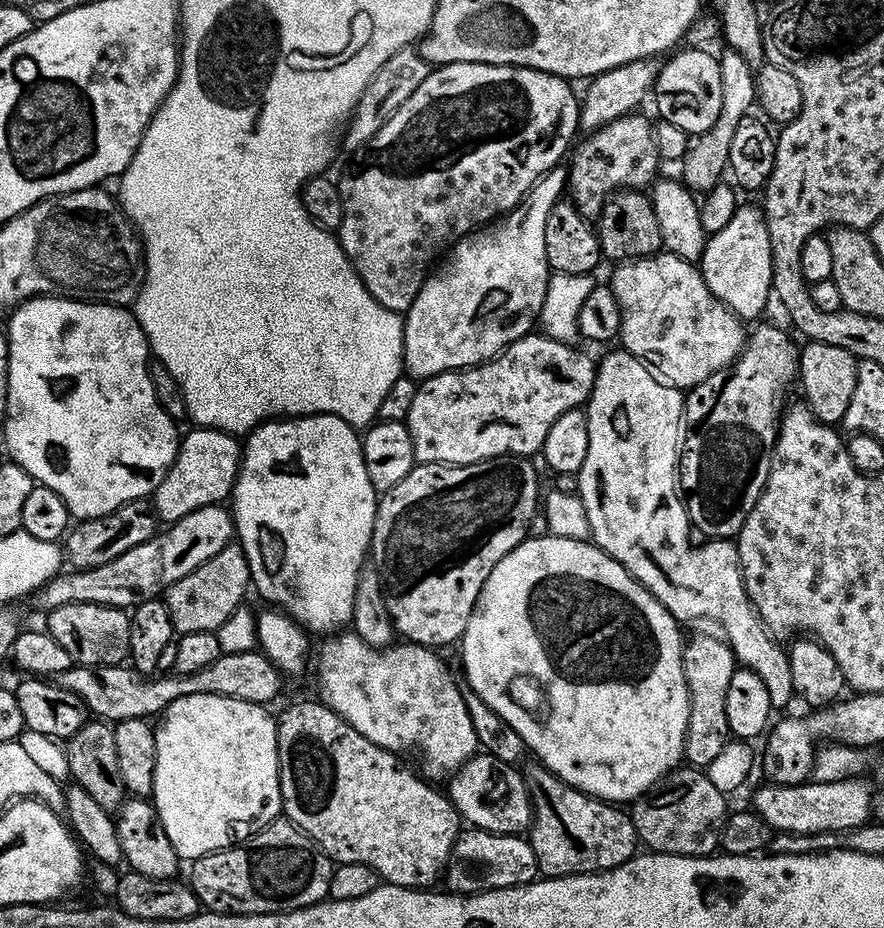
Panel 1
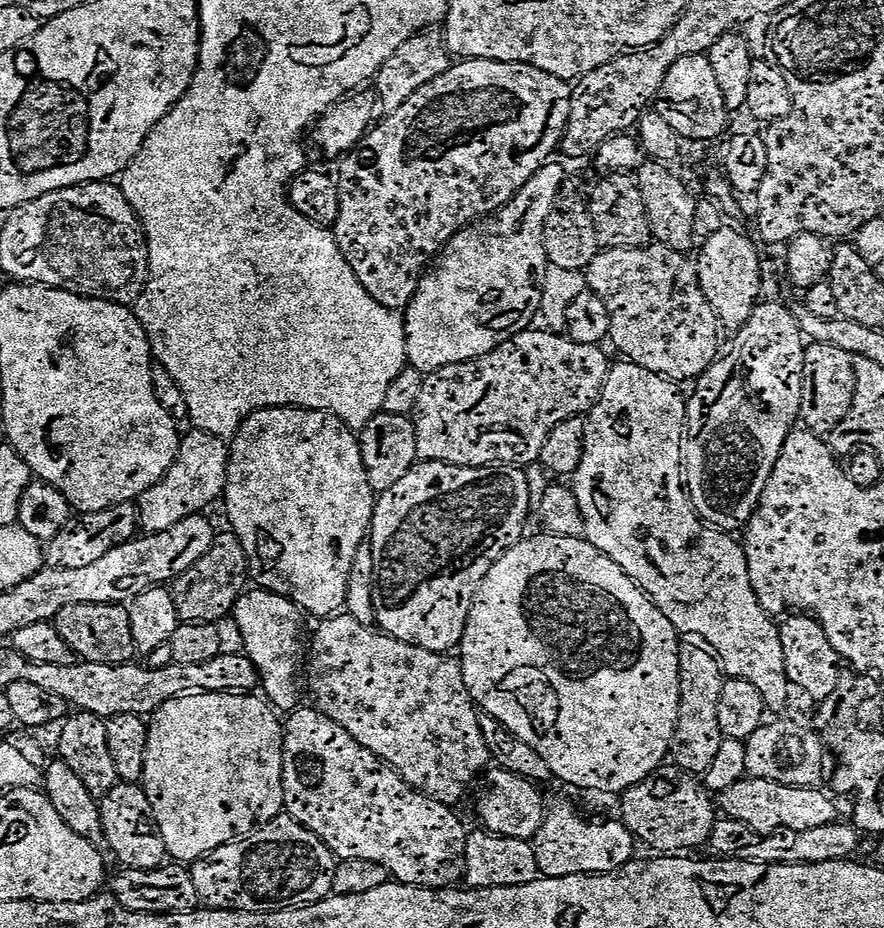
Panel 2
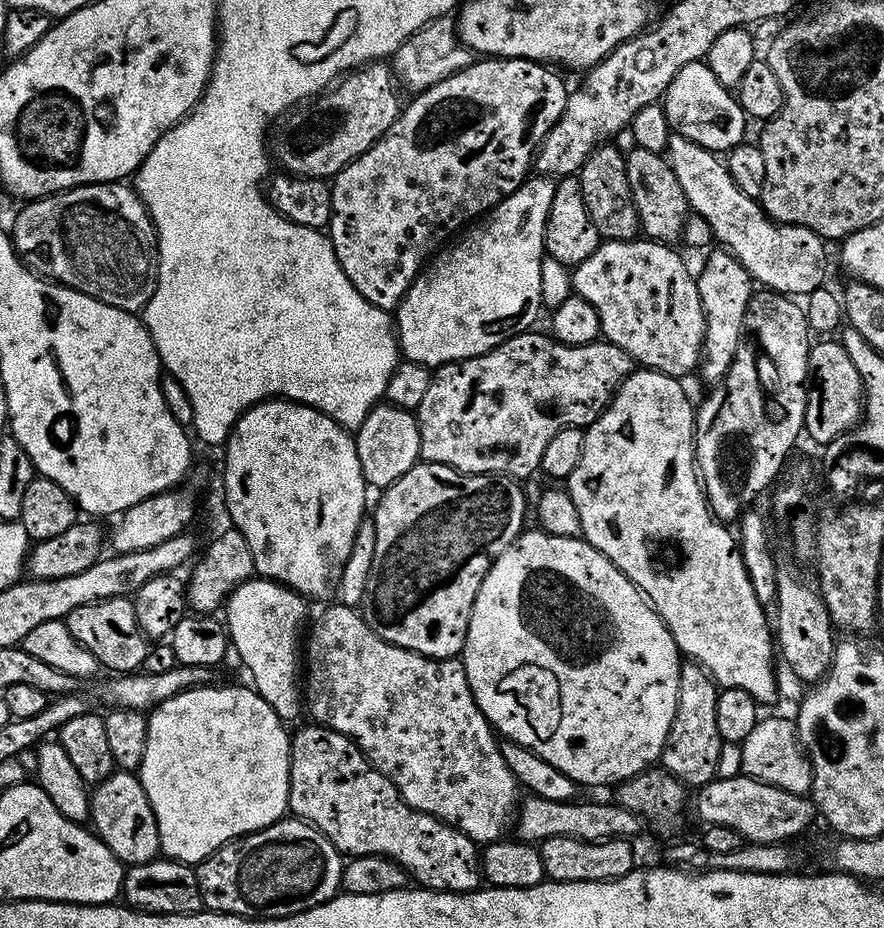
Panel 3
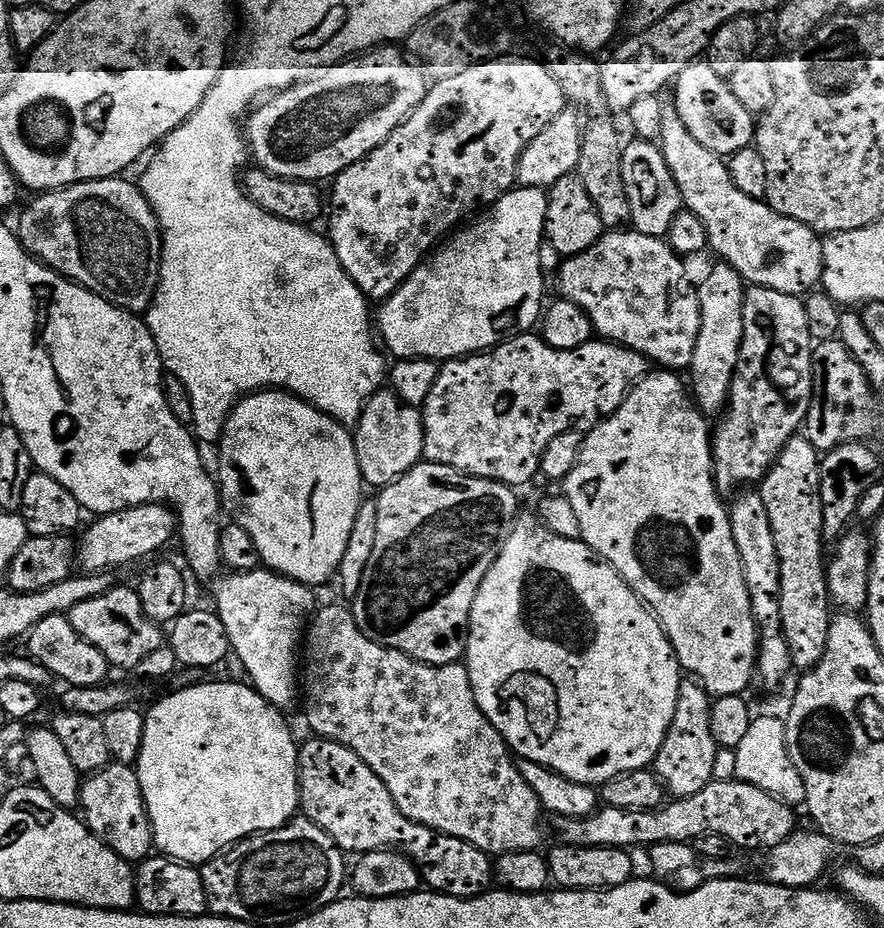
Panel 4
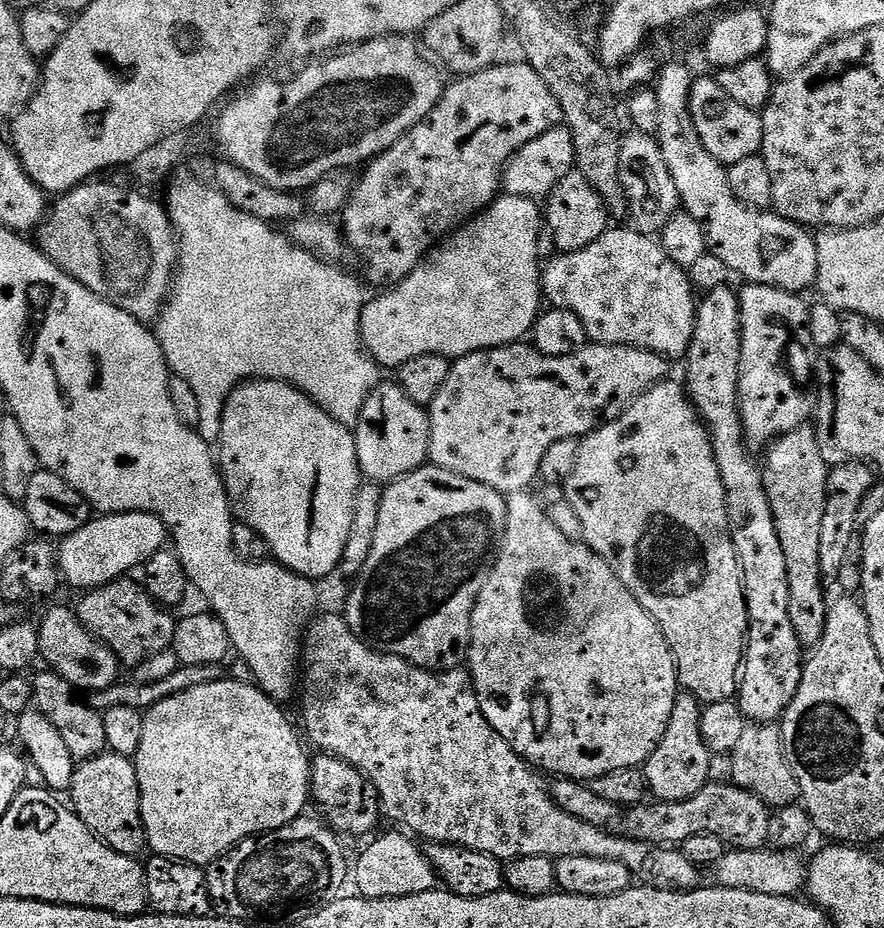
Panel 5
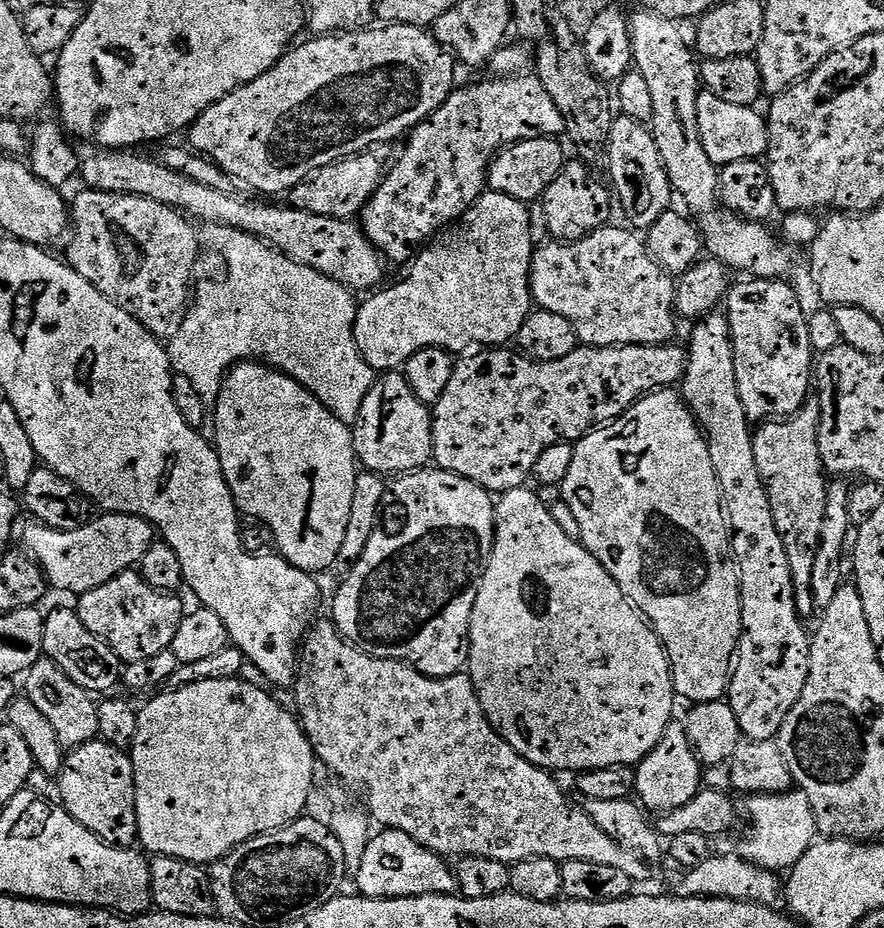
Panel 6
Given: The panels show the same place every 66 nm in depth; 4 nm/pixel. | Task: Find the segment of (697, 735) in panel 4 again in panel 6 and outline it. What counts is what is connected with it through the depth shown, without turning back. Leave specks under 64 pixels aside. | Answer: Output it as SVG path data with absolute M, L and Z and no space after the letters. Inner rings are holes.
M683 723L669 724L658 746L654 746L654 750L650 750L650 754L646 754L646 758L635 765L635 769L635 799L652 814L678 810L678 806L686 806L686 802L690 802L690 798L702 790L702 765L692 749L687 727Z

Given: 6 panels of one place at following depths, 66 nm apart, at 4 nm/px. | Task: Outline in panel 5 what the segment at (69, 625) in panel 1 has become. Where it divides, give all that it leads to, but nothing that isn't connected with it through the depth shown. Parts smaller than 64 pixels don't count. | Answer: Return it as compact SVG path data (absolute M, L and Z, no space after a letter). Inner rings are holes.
M121 578L112 584L103 584L101 588L94 588L83 593L78 607L78 615L82 626L96 640L100 640L112 651L121 665L135 666L150 658L150 654L158 654L162 650L171 648L172 639L176 633L177 617L169 609L157 604L148 591L141 584L131 578Z

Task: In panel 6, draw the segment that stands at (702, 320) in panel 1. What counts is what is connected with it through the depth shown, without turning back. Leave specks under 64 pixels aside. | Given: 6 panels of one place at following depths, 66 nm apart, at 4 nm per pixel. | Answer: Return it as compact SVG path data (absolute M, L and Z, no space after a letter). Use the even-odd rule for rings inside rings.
M605 226L596 232L591 232L586 238L573 240L571 242L548 242L544 249L537 251L532 257L532 299L537 309L549 312L550 314L562 314L570 326L574 326L574 334L581 345L589 348L614 348L621 344L666 344L673 339L676 332L678 315L676 311L676 288L677 281L666 272L655 258L648 251L647 243L640 240L635 231L624 228L612 228Z

